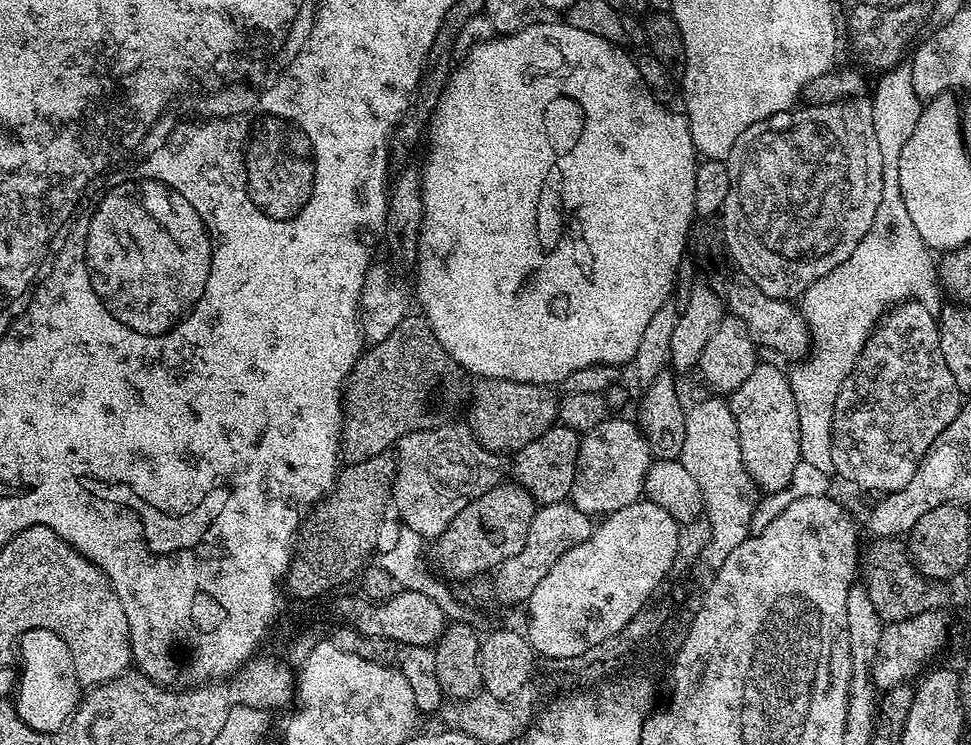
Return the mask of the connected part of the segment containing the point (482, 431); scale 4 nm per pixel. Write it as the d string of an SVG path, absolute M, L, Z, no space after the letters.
M489 380L475 385L474 395L467 405L467 423L480 444L492 452L515 454L519 448L534 442L546 430L557 423L560 415L560 401L549 385L514 382L513 380Z

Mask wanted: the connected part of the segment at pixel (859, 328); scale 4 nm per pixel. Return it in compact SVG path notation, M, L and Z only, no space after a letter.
M900 61L895 67L885 69L876 84L876 89L870 95L872 106L872 121L874 122L874 135L878 137L878 151L882 154L882 202L878 202L878 214L874 214L874 222L870 230L858 242L854 254L846 258L834 270L830 270L818 282L814 282L804 291L802 297L802 311L804 320L810 329L810 359L800 362L790 372L794 399L798 406L798 419L801 426L801 461L811 471L817 474L832 472L832 423L834 422L834 402L846 382L846 378L854 370L862 350L866 346L873 328L880 323L882 317L891 309L888 300L896 296L896 288L880 288L876 280L884 280L880 272L888 268L888 256L912 256L912 244L920 244L922 234L914 226L910 219L910 213L906 210L906 202L902 202L902 190L898 186L898 154L902 154L902 146L906 138L914 132L914 126L920 117L922 97L914 90L913 70L911 61Z

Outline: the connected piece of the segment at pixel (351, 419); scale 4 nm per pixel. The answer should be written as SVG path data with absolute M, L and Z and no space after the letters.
M407 315L385 339L361 351L360 360L348 376L342 429L343 455L352 462L365 460L388 452L406 434L449 423L455 417L452 415L469 403L470 384L468 388L467 379L469 377L464 369L454 362L454 358L450 358L450 354L446 354L442 342L438 342L434 330L423 315Z

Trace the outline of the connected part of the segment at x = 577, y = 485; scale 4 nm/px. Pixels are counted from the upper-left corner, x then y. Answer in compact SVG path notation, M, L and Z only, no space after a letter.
M603 420L594 430L583 433L574 470L574 486L570 502L582 514L593 518L617 512L641 499L644 479L654 457L644 433L628 420Z

